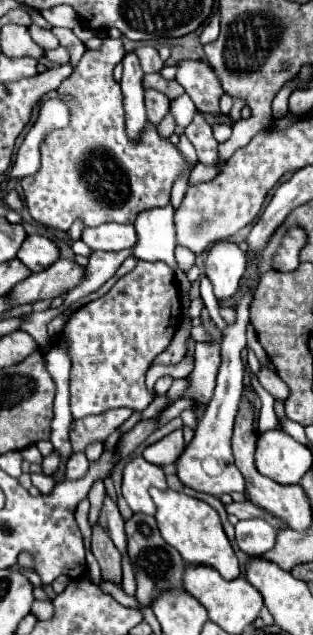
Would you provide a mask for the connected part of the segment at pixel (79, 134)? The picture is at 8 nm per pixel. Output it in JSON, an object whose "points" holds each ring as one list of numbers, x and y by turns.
{"points":[[105,38,103,40,103,46,99,50,87,50,85,56,81,58,79,66,75,68,75,72,59,86,59,94,71,94,75,96,75,102,67,102,65,104,69,106,70,121,69,124,62,129,49,132,41,144,41,170,33,176,25,176,21,180,21,186,23,186,23,198,25,198,25,204,29,208,29,214,35,222,39,224,47,224,47,226,55,226,55,228,61,228,61,230,69,230,73,220,75,218,83,218,85,226,99,226,99,224,105,224,105,222,117,222,117,224,133,224,137,214,143,212,143,210,151,210,151,208,157,208,157,206,167,206,169,204,169,194,171,194,171,188,173,188,173,182,181,176,181,174,187,174,193,166,185,160,185,156,179,152,179,148,169,140,169,138,163,138,159,132,157,132,157,126,153,126,149,122,149,130,145,130,145,134,141,134,141,142,129,142,129,138,125,136,125,108,121,106,121,86,119,82,115,82,113,78,113,68,115,64,119,64,125,56,125,50,123,50,123,42,121,40,113,40,113,38]]}

